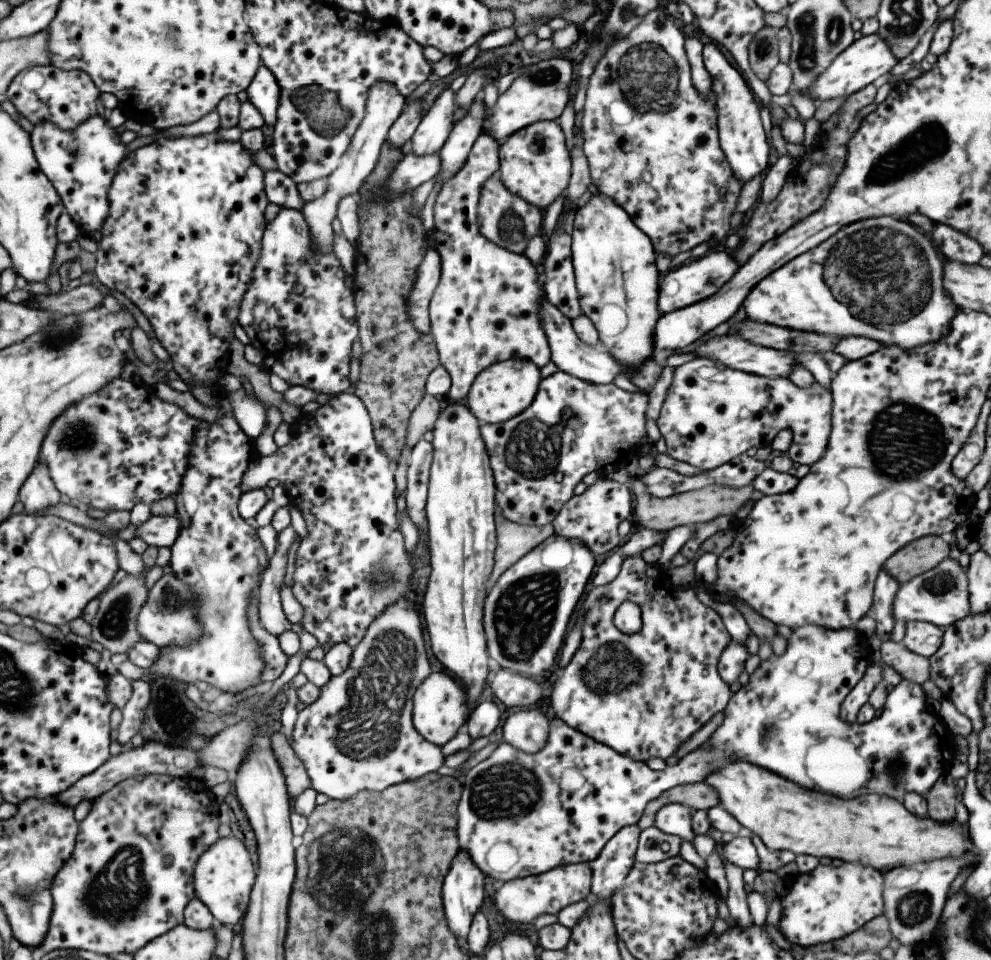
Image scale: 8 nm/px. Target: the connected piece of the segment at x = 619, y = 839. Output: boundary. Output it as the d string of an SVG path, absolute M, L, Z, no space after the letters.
M637 824L621 828L606 843L599 857L590 862L593 872L590 902L610 900L624 884L636 861L641 831Z

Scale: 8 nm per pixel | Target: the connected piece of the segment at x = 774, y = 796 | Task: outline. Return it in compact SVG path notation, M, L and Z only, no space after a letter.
M733 761L704 782L711 784L718 793L723 806L743 827L760 838L773 851L790 851L795 855L812 854L816 858L842 858L846 862L860 862L862 866L872 866L876 870L888 866L911 865L940 859L960 859L972 849L968 828L959 822L944 824L928 817L910 814L898 800L879 794L860 796L854 800L840 800L834 796L818 794L802 788L799 784L786 780L768 769L746 761Z

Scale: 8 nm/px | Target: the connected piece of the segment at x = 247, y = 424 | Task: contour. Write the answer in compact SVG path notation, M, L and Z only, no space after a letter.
M241 388L236 392L227 393L226 398L232 402L232 414L239 427L250 437L256 440L266 424L266 413L263 404L253 400Z

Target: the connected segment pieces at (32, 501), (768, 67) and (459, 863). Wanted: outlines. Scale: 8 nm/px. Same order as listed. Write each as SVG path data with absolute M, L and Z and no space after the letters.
M38 462L21 486L19 499L32 515L46 515L49 506L60 502L60 494L49 475L47 463Z
M769 25L761 28L749 44L749 65L755 75L766 82L772 69L781 62L777 30Z
M464 849L454 855L443 882L443 907L456 938L467 938L474 915L484 902L485 874Z

